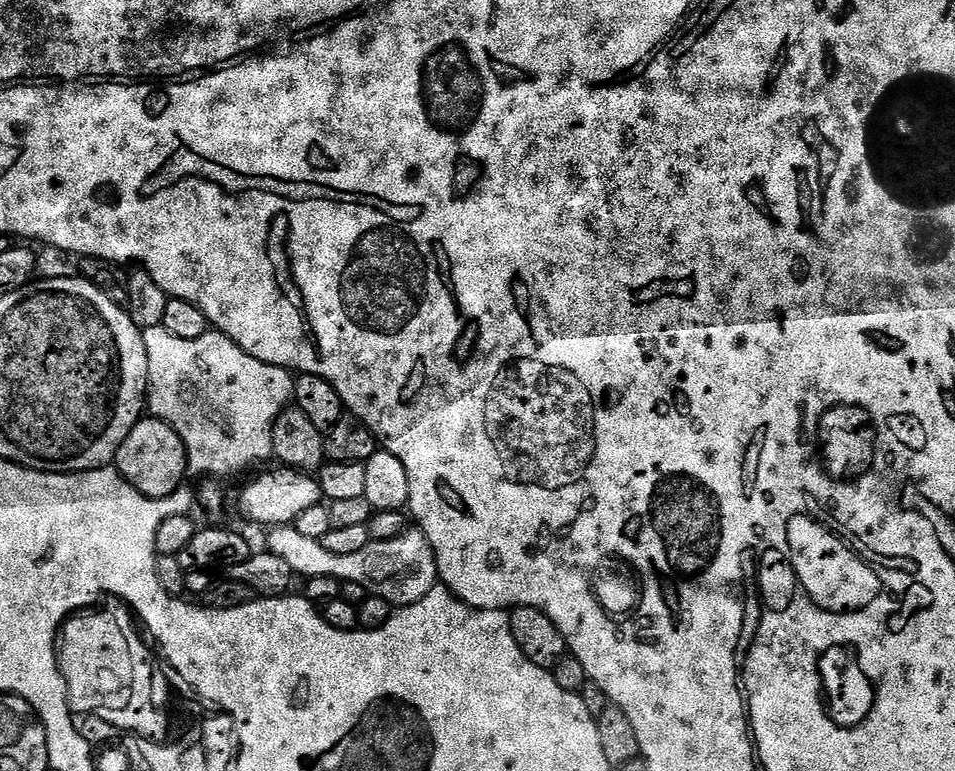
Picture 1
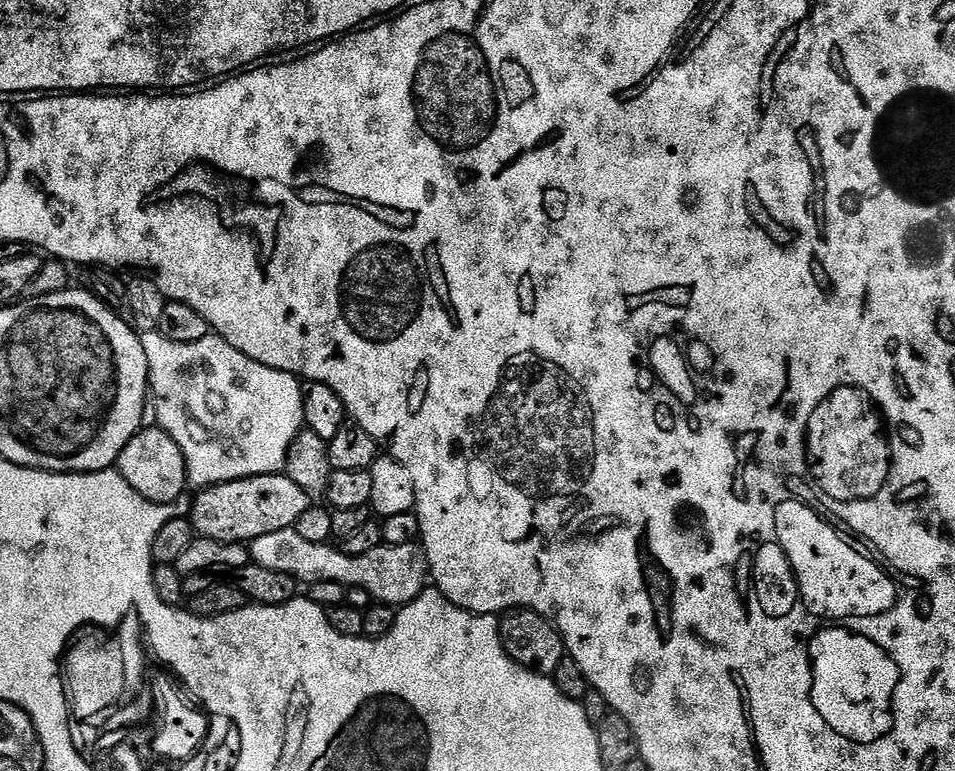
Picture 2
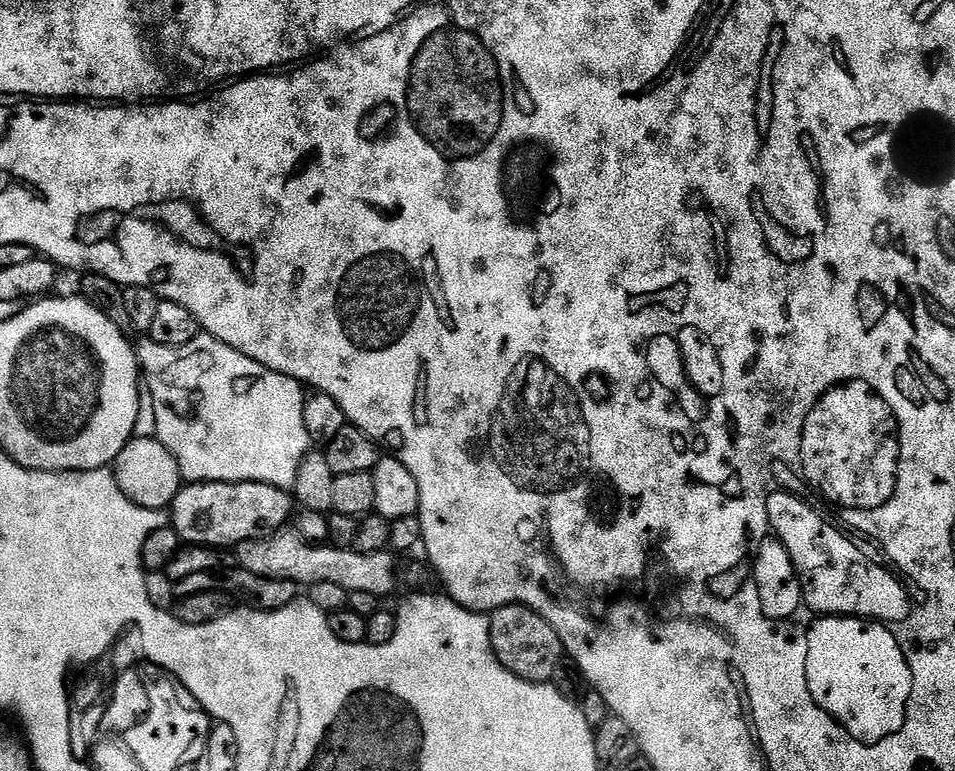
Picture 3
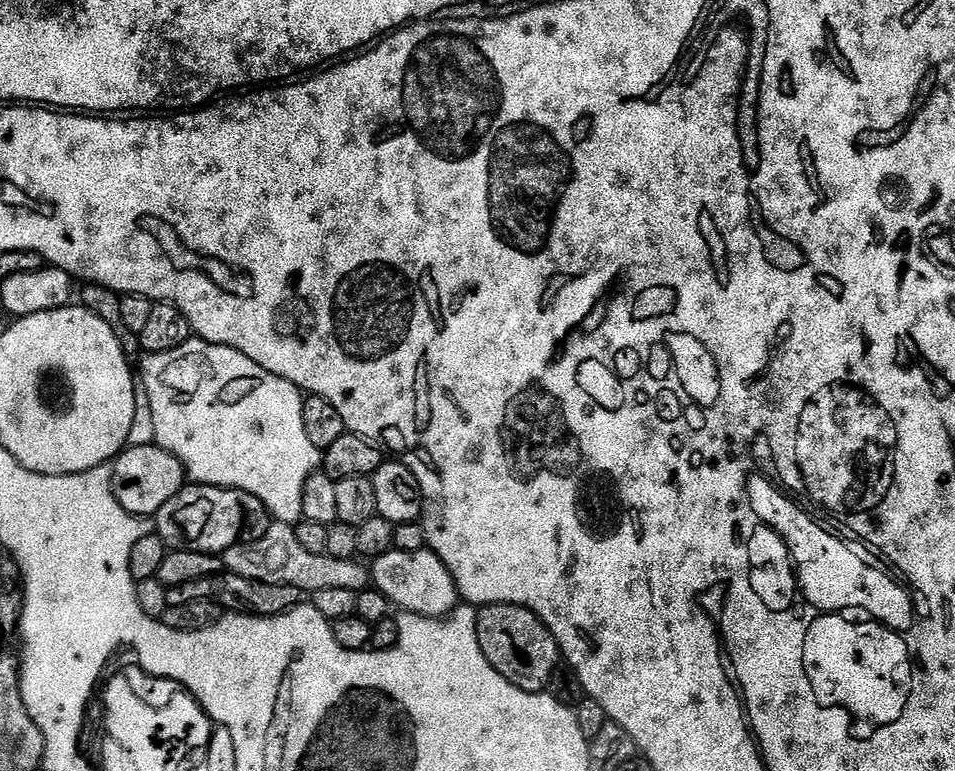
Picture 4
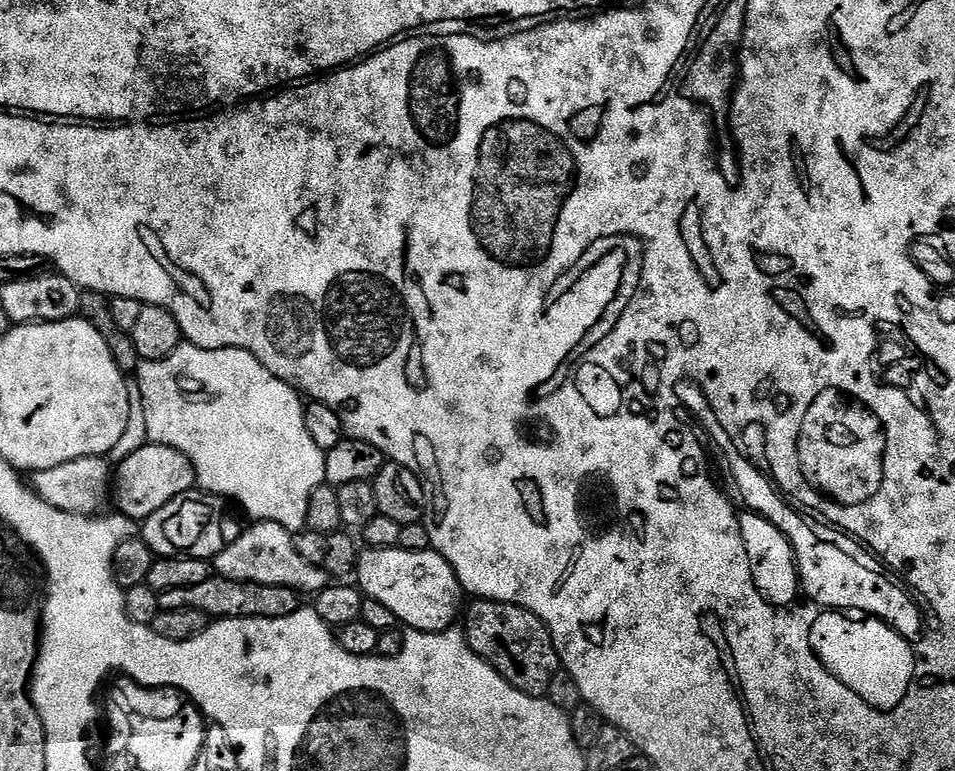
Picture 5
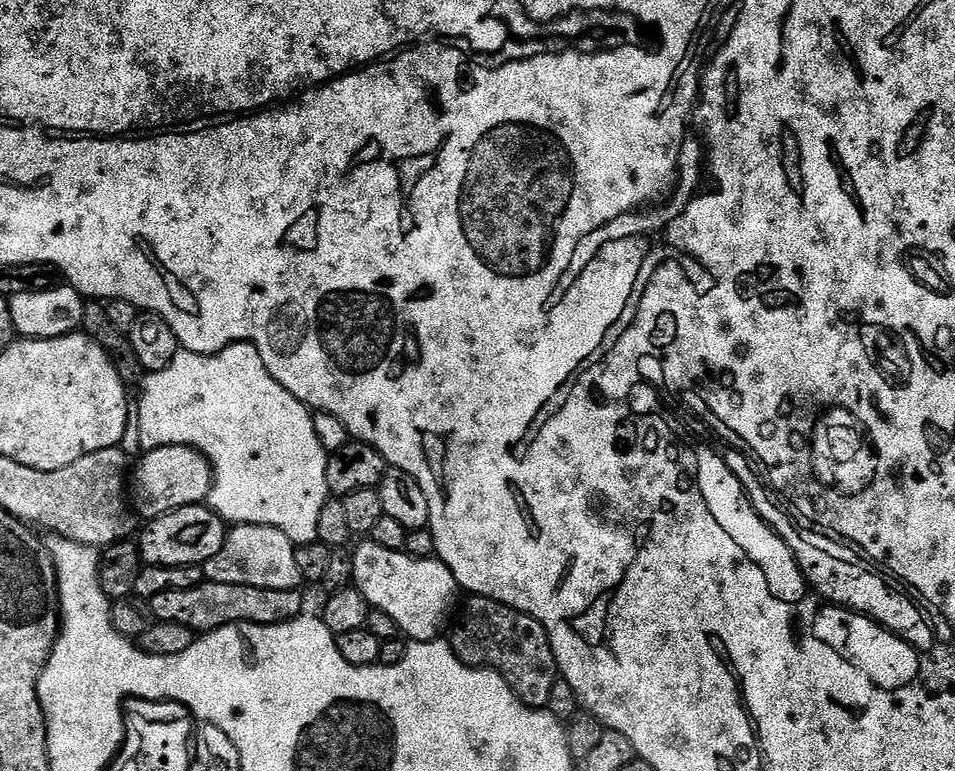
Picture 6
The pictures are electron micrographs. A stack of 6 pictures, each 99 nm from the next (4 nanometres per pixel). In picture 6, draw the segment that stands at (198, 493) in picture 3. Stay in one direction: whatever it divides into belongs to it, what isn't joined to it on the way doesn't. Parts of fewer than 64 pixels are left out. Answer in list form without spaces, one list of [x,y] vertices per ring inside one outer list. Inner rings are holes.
[[[207,503],[182,506],[173,512],[162,514],[157,520],[149,520],[139,533],[138,547],[141,561],[145,565],[161,564],[162,566],[186,566],[187,564],[203,565],[218,550],[222,550],[229,529],[226,521],[210,508]]]

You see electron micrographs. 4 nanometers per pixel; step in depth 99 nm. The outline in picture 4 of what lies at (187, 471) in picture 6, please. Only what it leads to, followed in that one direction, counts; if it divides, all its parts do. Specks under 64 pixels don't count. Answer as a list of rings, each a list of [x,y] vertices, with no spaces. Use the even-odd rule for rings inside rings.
[[[135,444],[125,447],[111,465],[112,493],[118,498],[122,510],[132,516],[152,518],[158,510],[162,510],[162,506],[166,506],[166,502],[170,502],[170,498],[174,498],[174,494],[185,488],[186,473],[179,458],[159,444]]]

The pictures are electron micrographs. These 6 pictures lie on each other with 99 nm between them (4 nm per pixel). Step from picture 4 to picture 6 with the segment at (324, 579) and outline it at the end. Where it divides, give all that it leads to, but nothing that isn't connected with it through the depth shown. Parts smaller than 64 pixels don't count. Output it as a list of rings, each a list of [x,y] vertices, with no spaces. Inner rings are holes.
[[[236,524],[222,550],[202,565],[205,581],[230,586],[258,586],[266,590],[299,589],[302,577],[296,561],[297,545],[279,528],[270,525]]]

